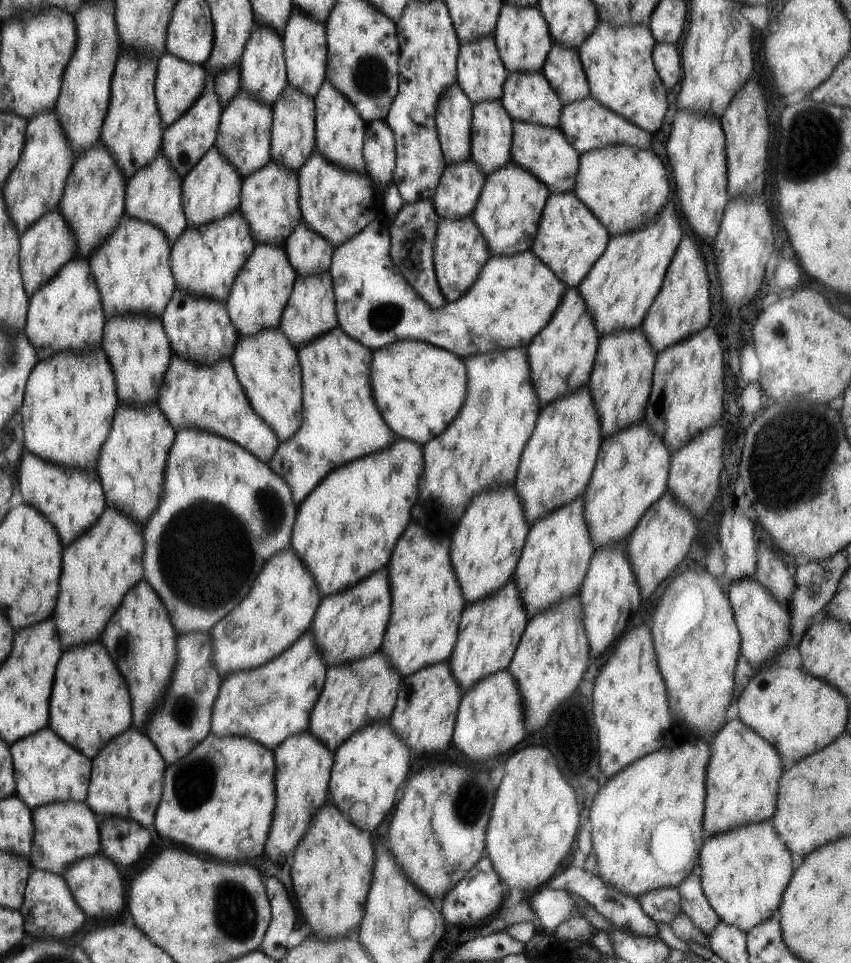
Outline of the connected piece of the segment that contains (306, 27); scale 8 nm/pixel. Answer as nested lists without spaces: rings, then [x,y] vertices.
[[[293,6],[282,36],[287,67],[287,82],[307,96],[315,97],[327,72],[329,55],[325,22],[317,21],[299,7]]]

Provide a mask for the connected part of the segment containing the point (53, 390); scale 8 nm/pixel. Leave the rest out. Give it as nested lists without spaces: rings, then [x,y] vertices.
[[[102,348],[76,354],[74,352],[52,354],[44,362],[38,362],[38,368],[34,368],[34,376],[30,376],[30,388],[26,388],[26,408],[22,408],[26,448],[52,462],[78,468],[94,468],[100,446],[110,432],[116,404],[118,404],[116,378],[108,362],[108,356]]]

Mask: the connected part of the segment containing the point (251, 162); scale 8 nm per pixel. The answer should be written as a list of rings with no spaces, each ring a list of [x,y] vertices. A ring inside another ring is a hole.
[[[240,89],[223,108],[215,146],[244,178],[271,160],[272,126],[272,107]]]

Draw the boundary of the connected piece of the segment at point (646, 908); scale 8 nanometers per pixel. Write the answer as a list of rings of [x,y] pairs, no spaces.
[[[661,887],[640,895],[637,900],[640,902],[643,912],[654,923],[668,923],[681,910],[680,894],[676,887]]]

